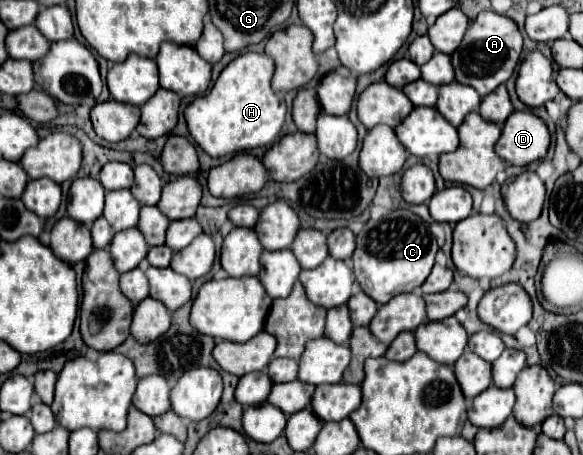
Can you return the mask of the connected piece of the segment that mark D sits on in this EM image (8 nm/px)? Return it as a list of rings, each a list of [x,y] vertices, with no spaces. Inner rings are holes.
[[[524,110],[508,116],[494,152],[510,166],[528,166],[544,158],[548,146],[550,132],[546,124],[536,114]]]

